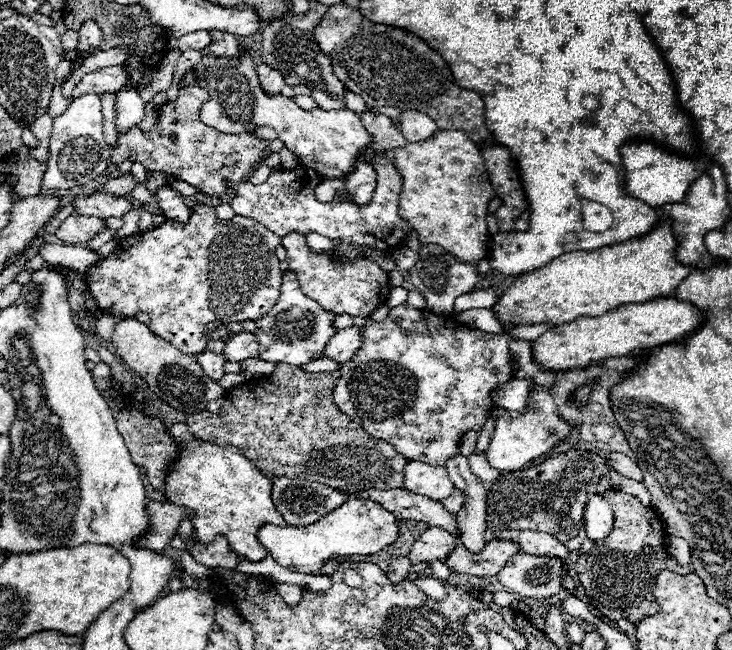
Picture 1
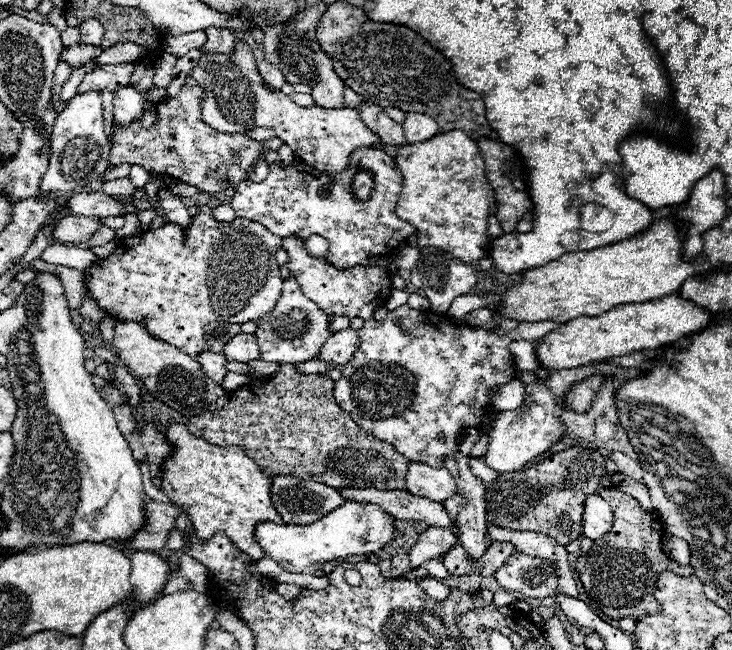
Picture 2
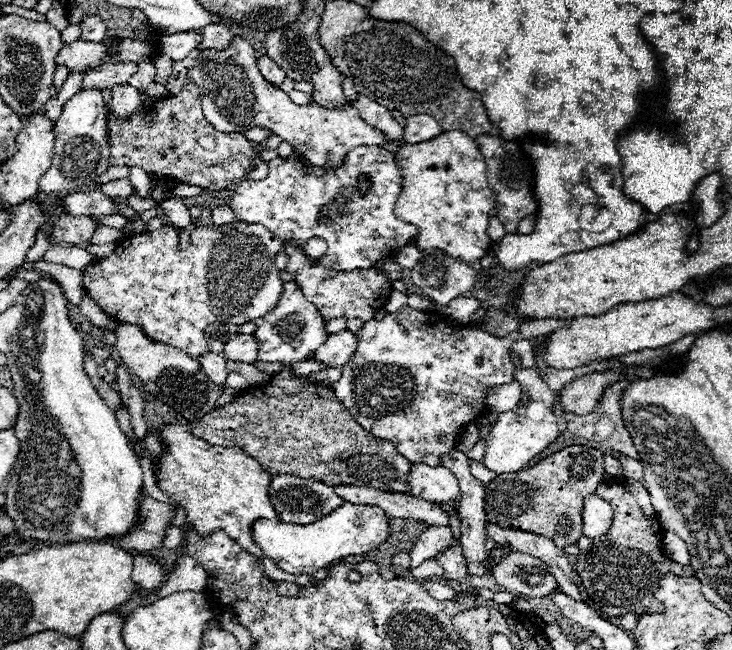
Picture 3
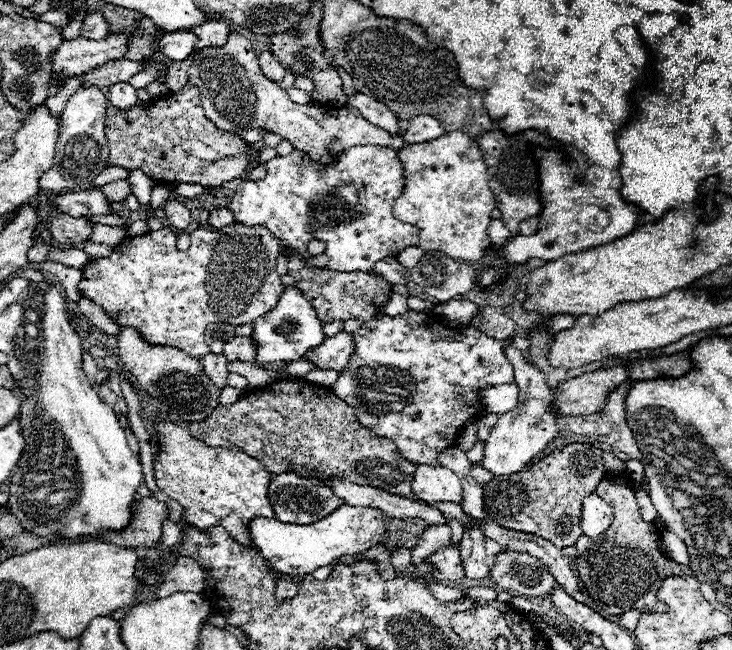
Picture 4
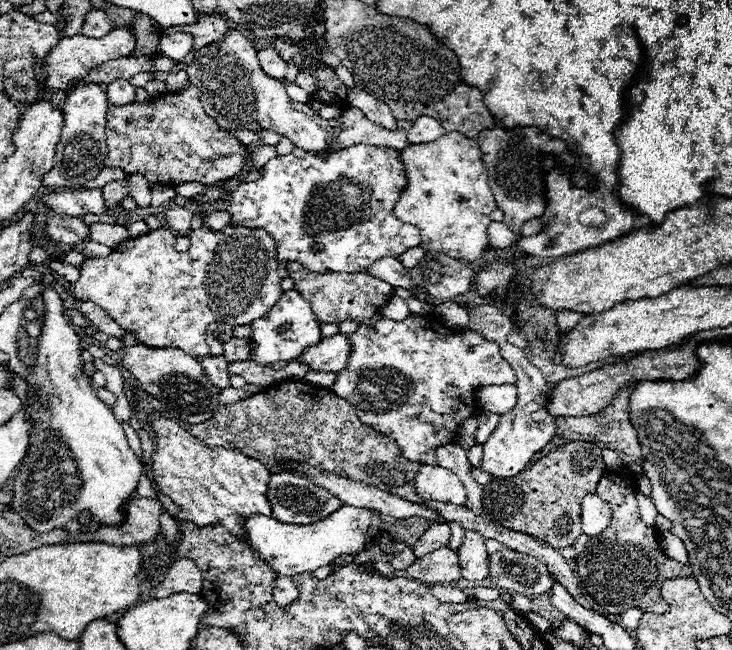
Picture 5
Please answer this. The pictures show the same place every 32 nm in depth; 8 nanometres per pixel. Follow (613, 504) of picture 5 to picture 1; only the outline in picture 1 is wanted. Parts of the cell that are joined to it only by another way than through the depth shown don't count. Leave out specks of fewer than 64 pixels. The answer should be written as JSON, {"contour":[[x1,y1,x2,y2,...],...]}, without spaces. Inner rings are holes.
{"contour":[[606,492,604,498,612,506,614,512,614,528,610,536,596,542,596,546,590,550,590,554,582,554,576,562,576,572,580,576,580,582,586,590,586,596,592,600,590,604,602,612,606,618,618,622,618,620,630,620,634,626,638,626,644,618,654,616,658,612,658,604,654,602,652,588,654,588,654,576,660,570,674,570,676,574,688,574,692,572,688,566,678,564,674,556,668,556,664,550,664,536,666,530,662,526,660,516,652,508,644,508,644,504,624,492],[644,544,654,544,656,556,646,556,642,552]]}

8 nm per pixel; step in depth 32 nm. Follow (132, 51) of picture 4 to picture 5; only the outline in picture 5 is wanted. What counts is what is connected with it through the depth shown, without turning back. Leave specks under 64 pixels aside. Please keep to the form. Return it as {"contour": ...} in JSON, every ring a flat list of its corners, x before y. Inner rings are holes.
{"contour":[[136,12,133,26,137,40,136,48,130,52,130,58,152,56,154,52,158,52,160,36,158,36,154,21,146,14]]}

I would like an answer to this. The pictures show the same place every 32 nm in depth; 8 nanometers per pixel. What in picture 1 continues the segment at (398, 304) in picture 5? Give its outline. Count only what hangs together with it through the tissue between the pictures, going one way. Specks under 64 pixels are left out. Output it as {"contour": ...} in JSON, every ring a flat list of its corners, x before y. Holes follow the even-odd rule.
{"contour":[[392,286,386,304,388,304,390,308,394,308,394,306,406,302,406,298,408,298,408,290,406,290,406,288,402,288,402,286]]}

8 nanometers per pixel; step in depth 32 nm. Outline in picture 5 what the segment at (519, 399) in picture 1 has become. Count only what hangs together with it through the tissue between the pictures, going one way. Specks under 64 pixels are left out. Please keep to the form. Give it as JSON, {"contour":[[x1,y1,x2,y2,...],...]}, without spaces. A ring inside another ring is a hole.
{"contour":[[514,384,490,386,478,392,478,404,482,404,484,410,494,412,494,414,510,412,516,406,516,400,518,400,518,390]]}

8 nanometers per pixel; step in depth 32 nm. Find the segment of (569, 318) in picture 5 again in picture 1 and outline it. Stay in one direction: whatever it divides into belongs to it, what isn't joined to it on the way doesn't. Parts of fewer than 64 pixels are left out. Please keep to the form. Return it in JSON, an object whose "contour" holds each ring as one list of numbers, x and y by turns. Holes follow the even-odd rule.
{"contour":[[406,302,392,308,388,318,382,320,382,322,366,322,366,326,362,328,362,348,352,356,350,362,346,362,342,368,340,368,340,380,334,388,334,404,338,408,342,408,344,414,350,416,350,420,358,422,370,436,376,436,376,438,382,438,386,442,390,442,404,458,408,460,422,460,426,464,434,464,434,466,444,466,446,460,450,460,450,456,458,456,460,450,458,450,458,444,462,440,462,436,468,432,468,430,480,430,484,420,488,418,488,414,492,414,494,410,494,402,492,402,492,390,498,388,500,384,506,384,508,380,514,378,514,370,512,370,512,356,510,356,510,350,508,350,508,344,510,340,523,339,527,341,533,341,538,336,544,334,550,328,553,328,553,324,536,324,534,326,518,326,513,328,510,332,502,334,502,336,496,336,496,334,488,334,488,332,482,332,482,330,472,330,472,328,466,328,466,326,460,326,458,322,454,322,452,318,448,316,436,316,428,310,418,310,418,308,410,308]]}

